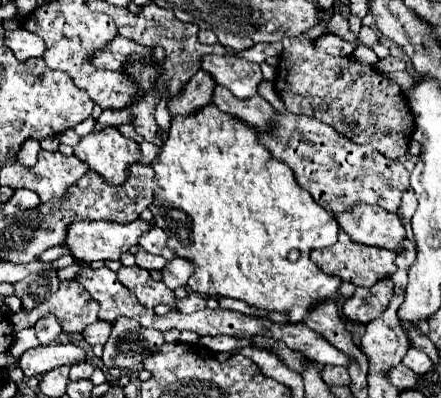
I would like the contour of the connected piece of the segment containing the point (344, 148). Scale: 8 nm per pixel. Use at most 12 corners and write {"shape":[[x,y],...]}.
{"shape":[[310,116],[260,132],[330,214],[398,212],[410,172]]}

